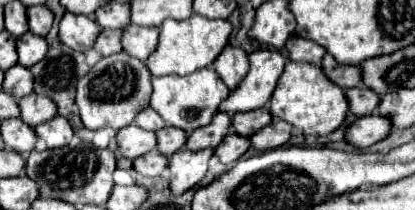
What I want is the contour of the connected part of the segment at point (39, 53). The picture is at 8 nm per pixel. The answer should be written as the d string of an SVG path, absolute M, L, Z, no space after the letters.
M21 35L17 37L17 55L19 55L19 61L23 67L31 67L33 63L41 61L45 57L45 51L47 51L47 43L43 37L35 37L35 35Z

